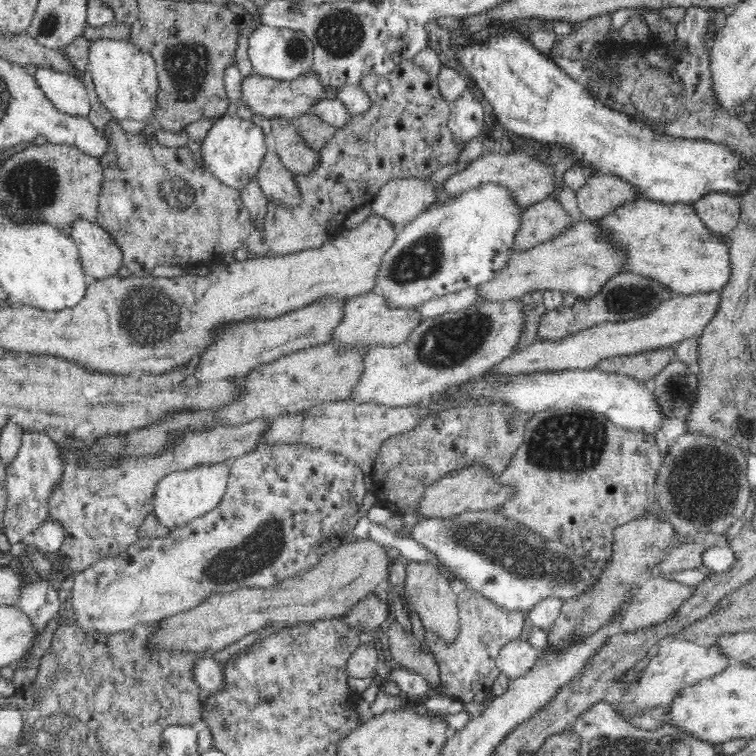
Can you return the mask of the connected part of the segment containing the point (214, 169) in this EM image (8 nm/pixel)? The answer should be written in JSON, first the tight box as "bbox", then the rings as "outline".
{"bbox":[198,114,267,189],"outline":[[[228,114],[221,117],[207,130],[204,140],[198,145],[202,152],[204,168],[229,187],[241,189],[250,177],[257,176],[257,168],[267,150],[264,133],[250,119]]]}

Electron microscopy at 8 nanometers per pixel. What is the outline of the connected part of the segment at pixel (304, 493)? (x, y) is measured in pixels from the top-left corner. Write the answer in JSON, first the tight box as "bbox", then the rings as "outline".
{"bbox":[71,441,367,634],"outline":[[[274,441],[266,444],[262,442],[252,452],[244,453],[242,456],[231,460],[229,469],[230,474],[226,491],[216,508],[205,513],[204,516],[197,517],[188,524],[182,524],[178,528],[172,529],[166,538],[138,540],[121,555],[98,560],[92,567],[79,572],[71,586],[71,604],[72,610],[74,610],[71,621],[76,622],[76,625],[80,625],[87,632],[112,634],[112,632],[127,631],[136,624],[162,621],[177,612],[194,608],[213,592],[224,592],[240,587],[269,587],[281,580],[296,576],[297,573],[304,572],[308,568],[312,568],[328,551],[351,539],[349,534],[352,529],[359,530],[362,517],[365,516],[362,507],[363,499],[367,493],[364,485],[366,473],[354,461],[344,455],[314,447],[303,441],[296,441],[295,443]]]}

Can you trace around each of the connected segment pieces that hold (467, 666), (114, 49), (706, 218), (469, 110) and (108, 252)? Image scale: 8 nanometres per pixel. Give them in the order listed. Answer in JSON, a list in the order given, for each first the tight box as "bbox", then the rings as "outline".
[{"bbox":[424,589,525,704],"outline":[[[466,589],[457,592],[457,609],[460,632],[456,638],[445,641],[436,633],[427,631],[424,642],[439,666],[439,681],[431,692],[468,704],[477,692],[490,693],[488,690],[500,673],[495,663],[498,651],[508,642],[520,638],[524,629],[525,612],[505,609]]]},{"bbox":[90,40,158,120],"outline":[[[96,40],[90,48],[90,76],[104,106],[120,120],[145,120],[152,117],[158,94],[156,62],[130,40]]]},{"bbox":[692,192,739,235],"outline":[[[710,192],[692,205],[706,227],[714,232],[730,235],[739,223],[739,203],[729,193]]]},{"bbox":[448,88,484,142],"outline":[[[468,88],[458,100],[452,102],[448,126],[456,139],[468,142],[477,137],[484,128],[484,106]]]},{"bbox":[70,219,121,280],"outline":[[[86,219],[75,220],[70,226],[70,237],[79,250],[86,276],[95,280],[118,274],[121,254],[108,232],[97,221]]]}]

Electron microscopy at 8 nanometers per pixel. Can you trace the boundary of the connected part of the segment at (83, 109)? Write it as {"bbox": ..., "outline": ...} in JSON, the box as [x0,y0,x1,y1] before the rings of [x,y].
{"bbox":[34,67,90,116],"outline":[[[38,67],[34,78],[44,95],[60,111],[76,116],[86,116],[90,112],[88,92],[77,77],[49,67]]]}

